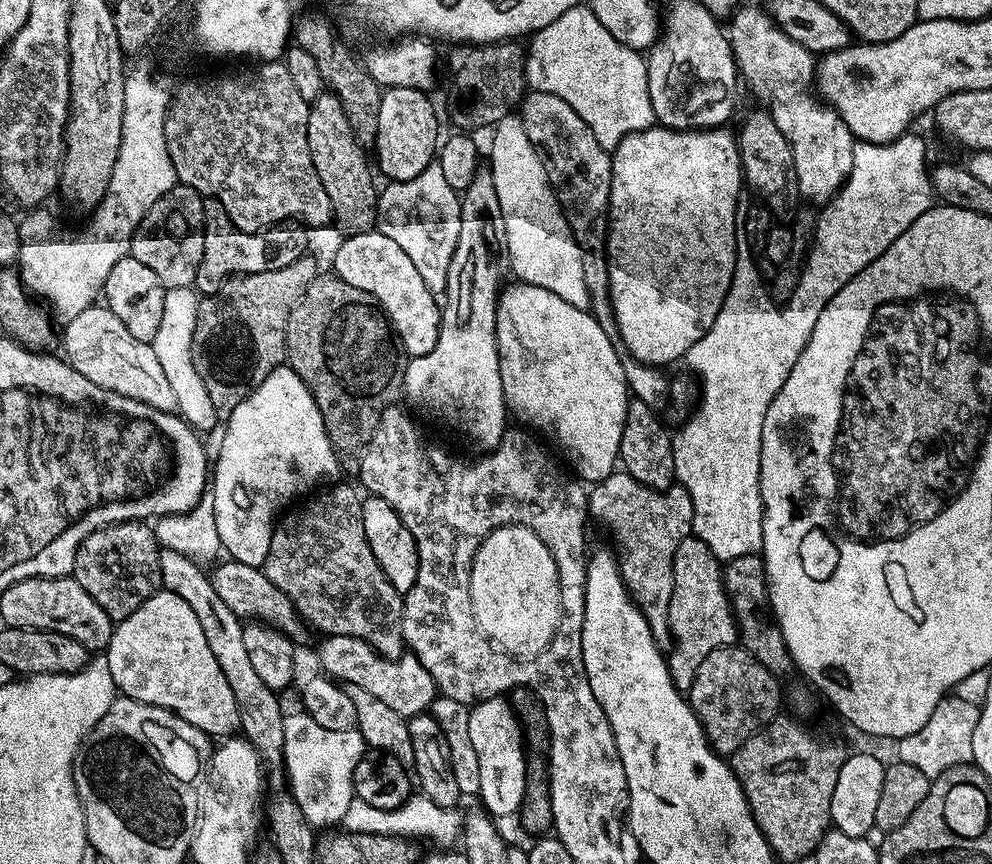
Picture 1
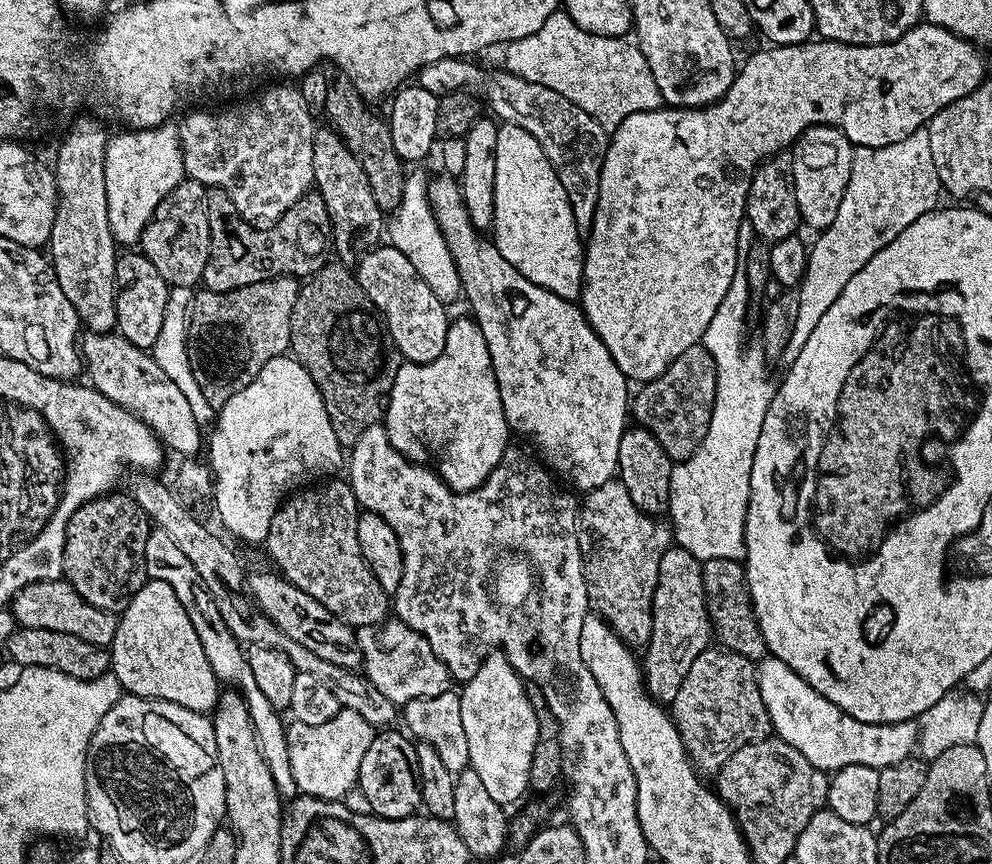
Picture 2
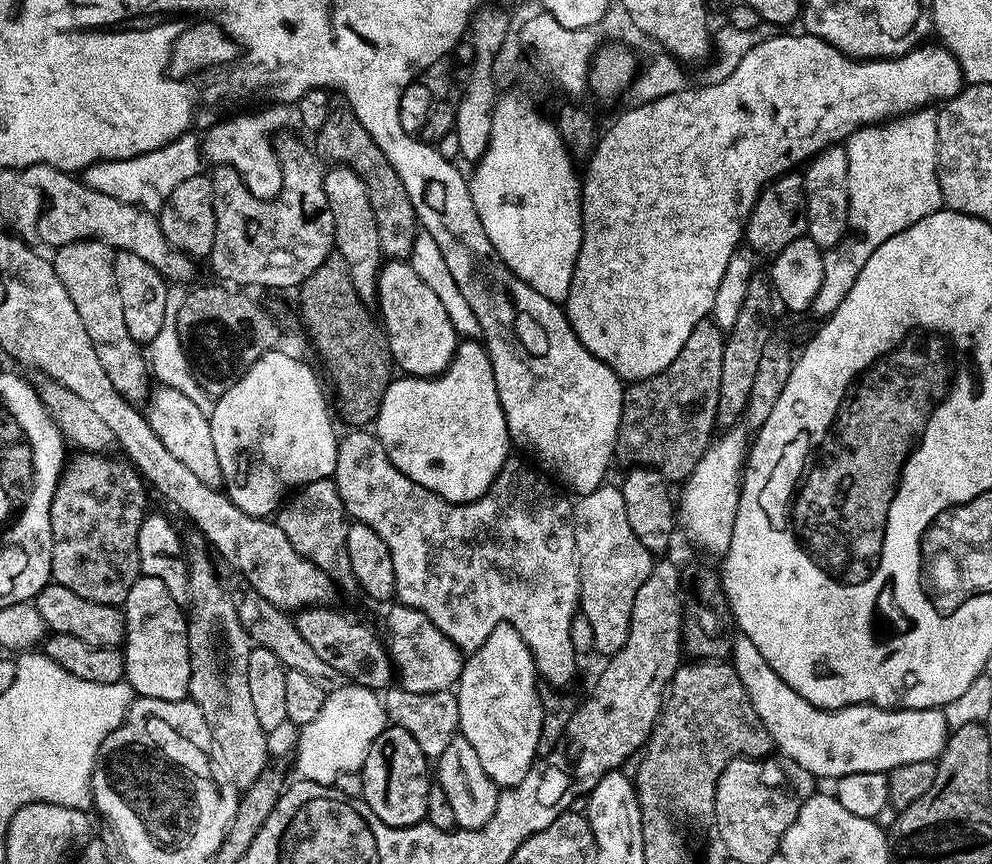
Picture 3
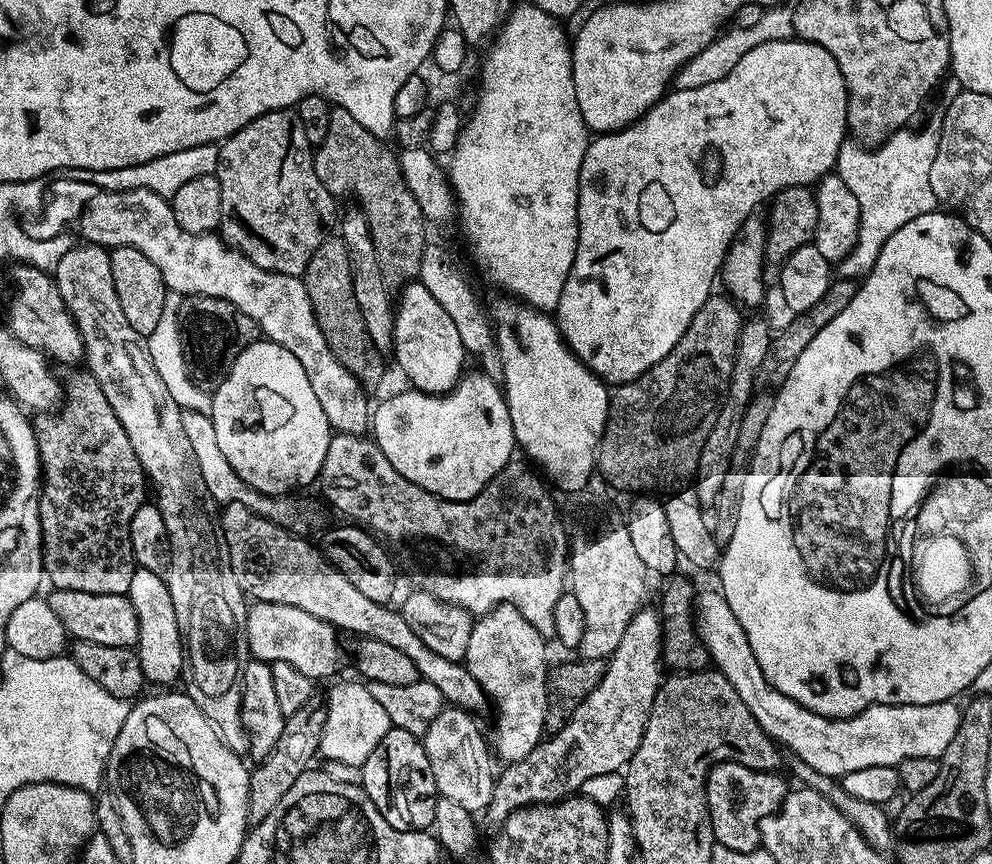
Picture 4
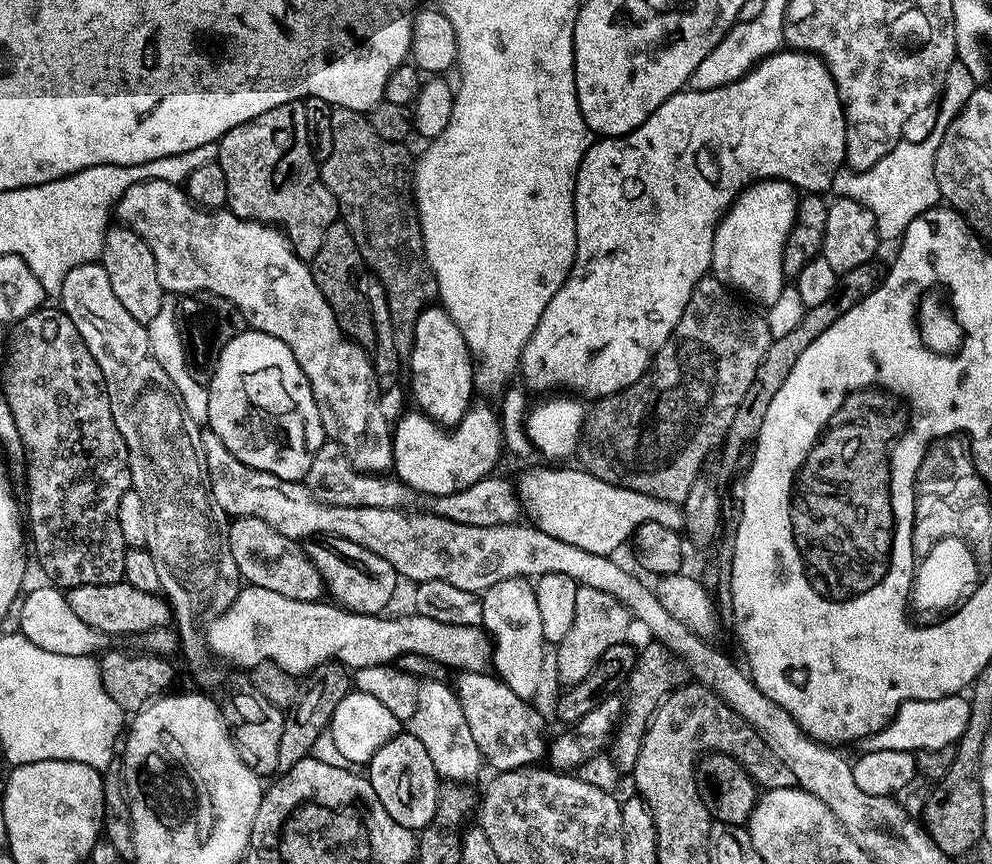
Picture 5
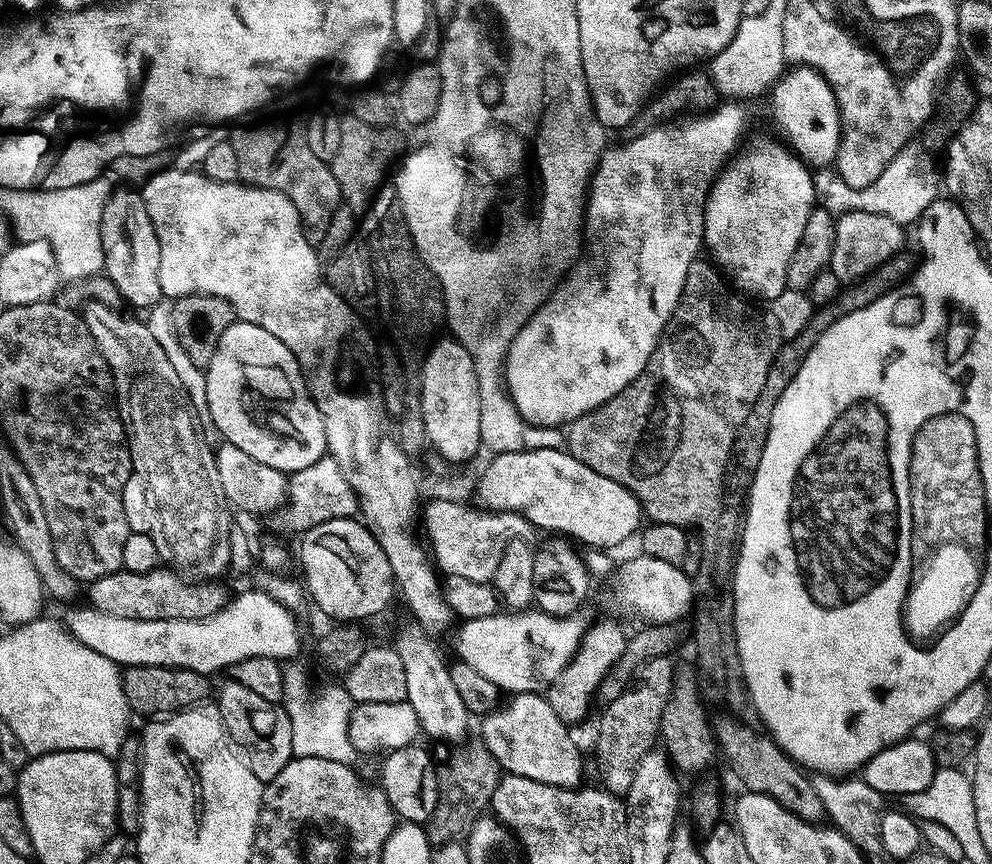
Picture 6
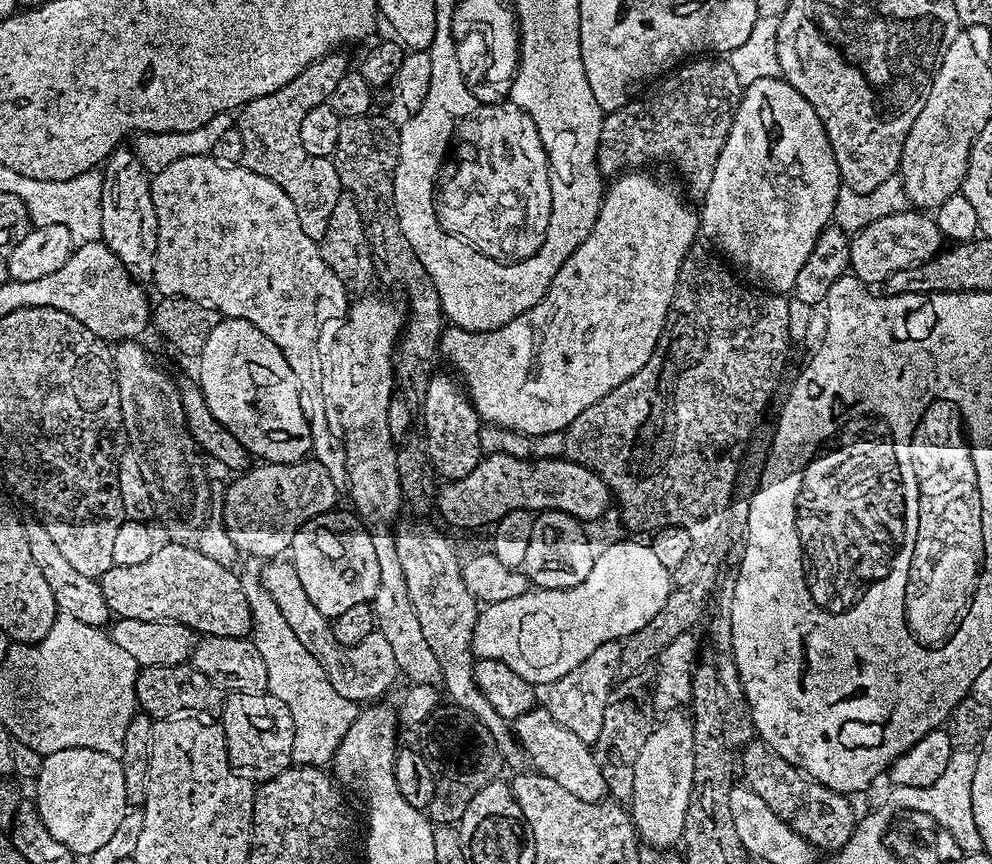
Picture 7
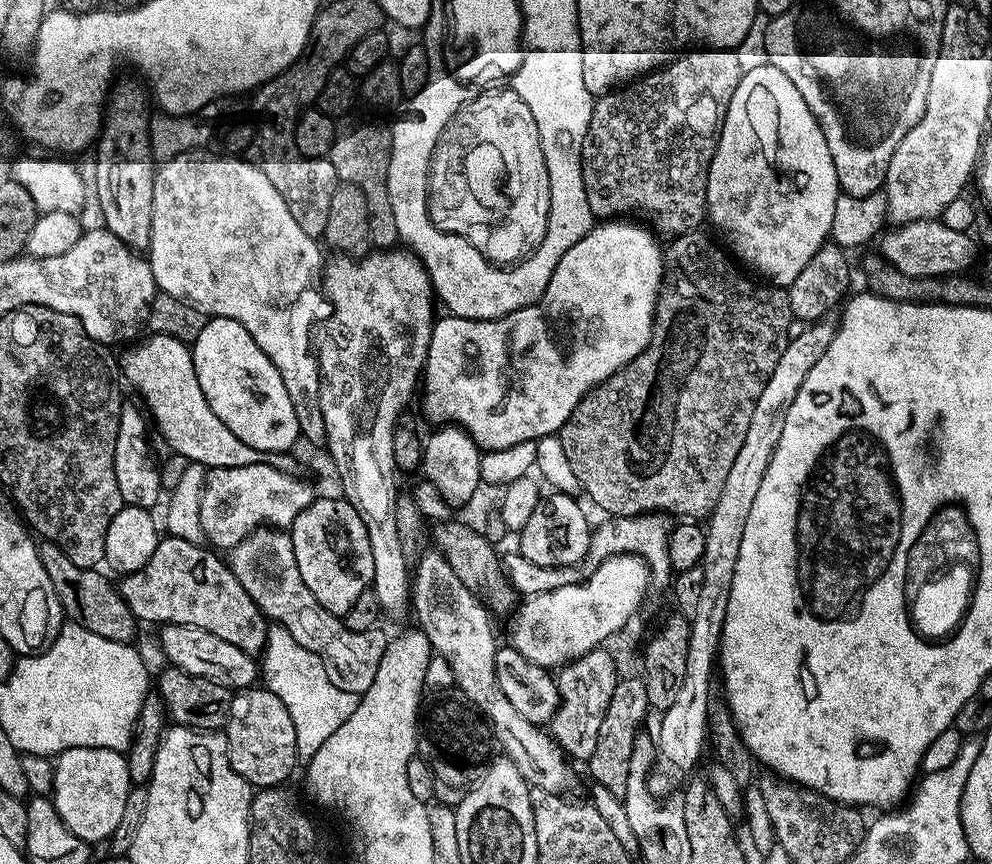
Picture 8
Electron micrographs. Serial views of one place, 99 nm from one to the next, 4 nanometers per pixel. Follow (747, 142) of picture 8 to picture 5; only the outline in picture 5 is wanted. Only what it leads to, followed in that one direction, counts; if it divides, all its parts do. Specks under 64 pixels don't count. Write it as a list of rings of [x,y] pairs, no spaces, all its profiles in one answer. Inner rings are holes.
[[[757,180],[744,189],[716,226],[711,275],[727,282],[737,293],[745,292],[762,306],[776,302],[786,285],[782,254],[796,217],[797,199],[797,189],[785,180]]]

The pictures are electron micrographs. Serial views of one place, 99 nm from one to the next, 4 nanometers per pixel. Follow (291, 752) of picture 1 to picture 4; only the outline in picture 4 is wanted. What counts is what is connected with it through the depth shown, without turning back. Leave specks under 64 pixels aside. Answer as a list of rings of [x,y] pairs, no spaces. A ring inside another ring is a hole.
[[[361,681],[358,682],[340,682],[329,692],[320,752],[322,756],[327,757],[327,761],[363,767],[366,758],[373,753],[378,742],[389,732],[391,724],[386,710],[375,701],[367,685]]]

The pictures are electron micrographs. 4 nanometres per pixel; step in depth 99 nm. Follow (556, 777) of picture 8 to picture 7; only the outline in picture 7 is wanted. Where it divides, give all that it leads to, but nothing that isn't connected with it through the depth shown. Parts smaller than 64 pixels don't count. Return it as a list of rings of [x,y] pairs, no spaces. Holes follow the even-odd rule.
[[[428,522],[408,524],[396,533],[398,559],[402,562],[402,570],[406,570],[406,586],[410,589],[410,602],[414,602],[414,614],[418,614],[418,622],[422,626],[422,634],[430,650],[434,650],[434,658],[438,658],[440,680],[448,691],[448,700],[460,708],[470,710],[490,730],[501,756],[509,765],[522,760],[522,749],[516,742],[509,721],[504,720],[490,706],[490,702],[482,694],[476,684],[476,665],[472,650],[472,635],[476,625],[478,601],[470,594],[464,581],[464,570],[461,557],[456,557],[452,544]]]

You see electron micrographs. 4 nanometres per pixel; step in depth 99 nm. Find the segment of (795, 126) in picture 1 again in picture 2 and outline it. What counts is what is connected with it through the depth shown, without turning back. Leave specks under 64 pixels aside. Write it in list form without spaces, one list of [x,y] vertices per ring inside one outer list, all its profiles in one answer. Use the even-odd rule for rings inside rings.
[[[813,124],[806,129],[790,150],[801,223],[813,232],[824,231],[838,214],[842,194],[846,194],[850,182],[853,151],[854,145],[837,128],[825,124]]]

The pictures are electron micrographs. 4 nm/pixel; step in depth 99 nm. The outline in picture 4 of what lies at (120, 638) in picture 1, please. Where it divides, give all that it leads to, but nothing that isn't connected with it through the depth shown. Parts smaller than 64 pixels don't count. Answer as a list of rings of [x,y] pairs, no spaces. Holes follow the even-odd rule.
[[[137,567],[134,578],[130,578],[130,590],[126,594],[134,606],[134,612],[138,614],[138,642],[134,651],[140,657],[140,665],[144,671],[145,681],[149,685],[175,685],[172,683],[175,680],[179,681],[184,671],[184,643],[178,630],[178,617],[174,614],[174,602],[170,598],[167,579],[161,573],[155,572],[154,570]]]

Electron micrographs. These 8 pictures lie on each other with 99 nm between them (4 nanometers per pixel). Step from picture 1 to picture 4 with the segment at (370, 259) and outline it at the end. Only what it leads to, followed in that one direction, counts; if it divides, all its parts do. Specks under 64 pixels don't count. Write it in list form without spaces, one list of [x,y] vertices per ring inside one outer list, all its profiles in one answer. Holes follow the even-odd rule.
[[[419,282],[404,285],[395,313],[394,360],[400,363],[405,378],[412,383],[409,385],[418,392],[449,392],[460,381],[466,361],[466,351],[453,319],[442,310],[441,303],[426,286]]]

